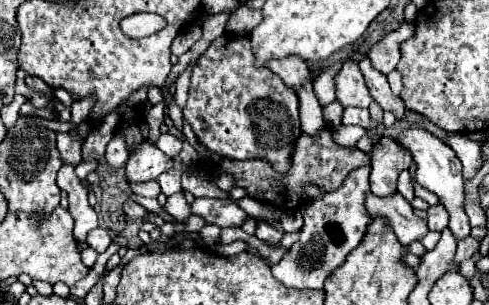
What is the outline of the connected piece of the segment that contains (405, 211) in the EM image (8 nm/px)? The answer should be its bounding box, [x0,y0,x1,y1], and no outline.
[365,193,429,245]

